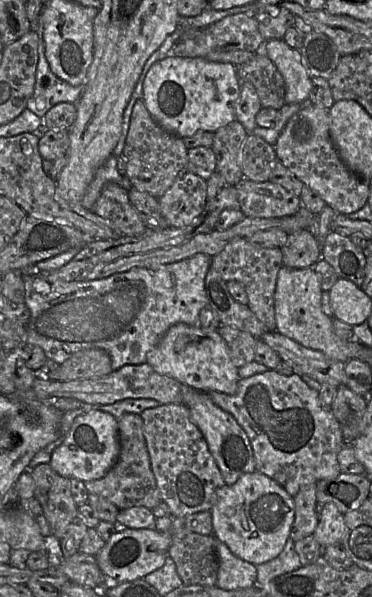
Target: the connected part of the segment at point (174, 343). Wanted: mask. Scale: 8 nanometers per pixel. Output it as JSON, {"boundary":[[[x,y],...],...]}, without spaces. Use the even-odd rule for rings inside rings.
{"boundary":[[[179,323],[172,326],[147,354],[147,364],[157,373],[176,379],[199,391],[217,391],[232,395],[237,391],[240,376],[232,363],[228,347],[217,331]]]}

